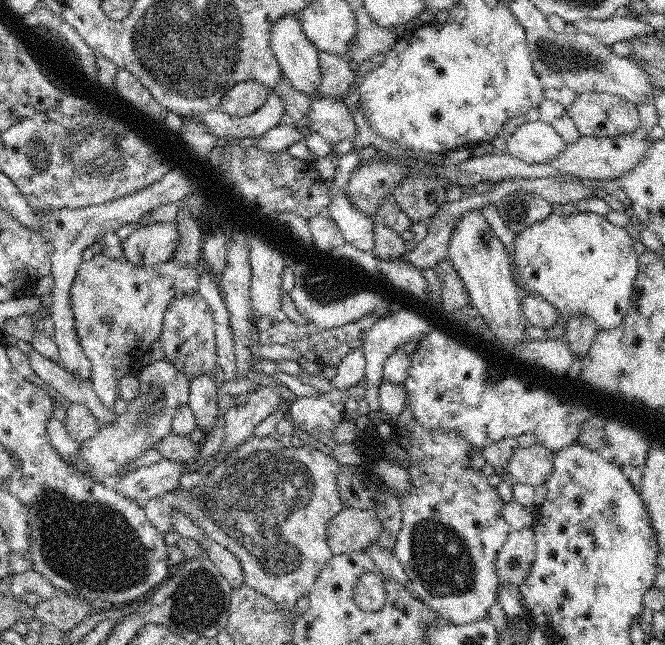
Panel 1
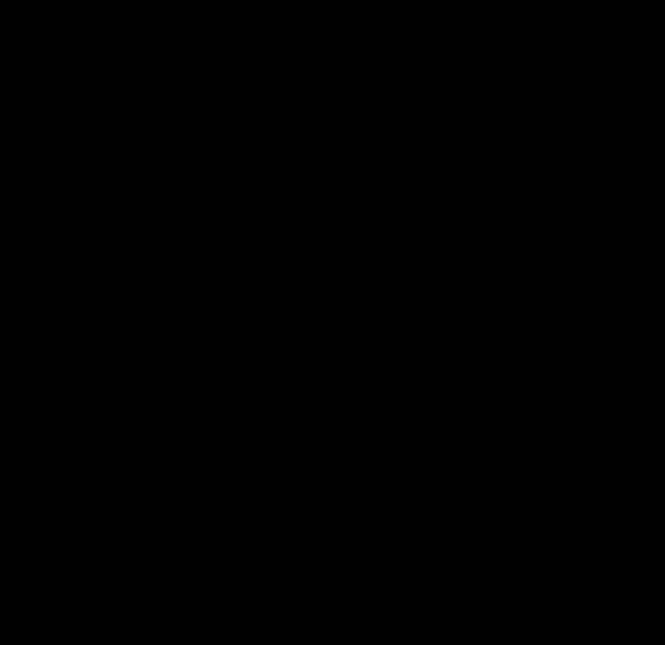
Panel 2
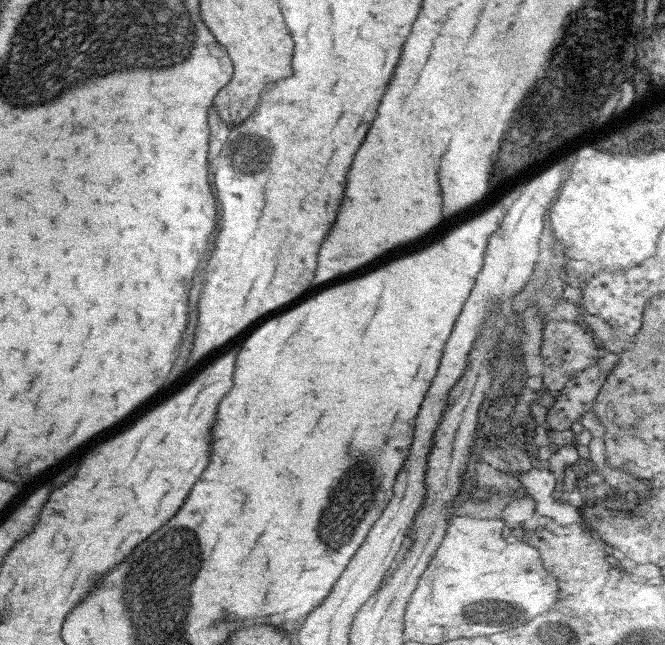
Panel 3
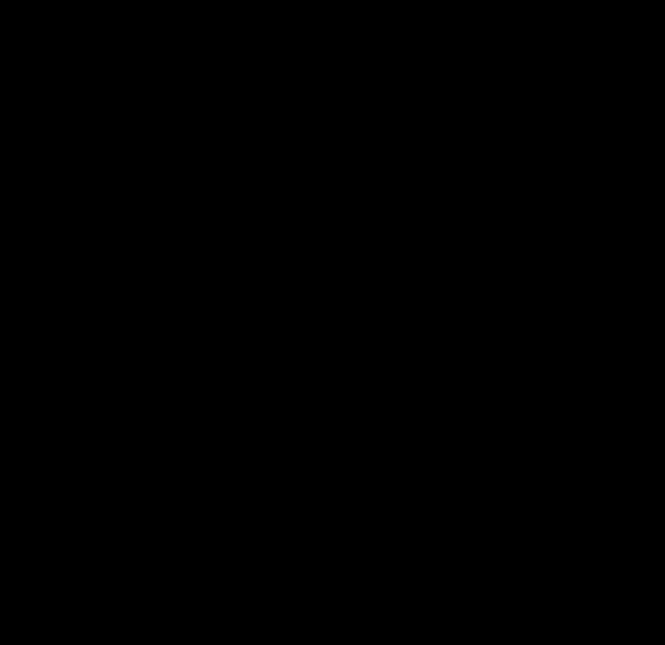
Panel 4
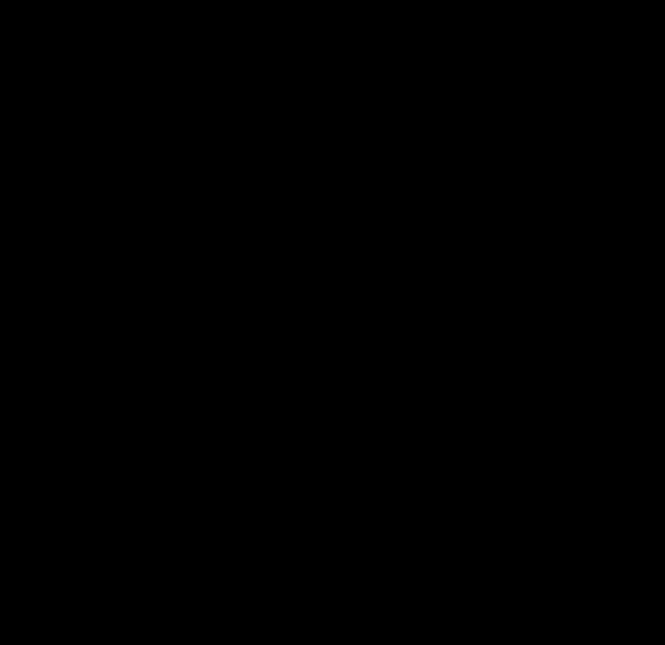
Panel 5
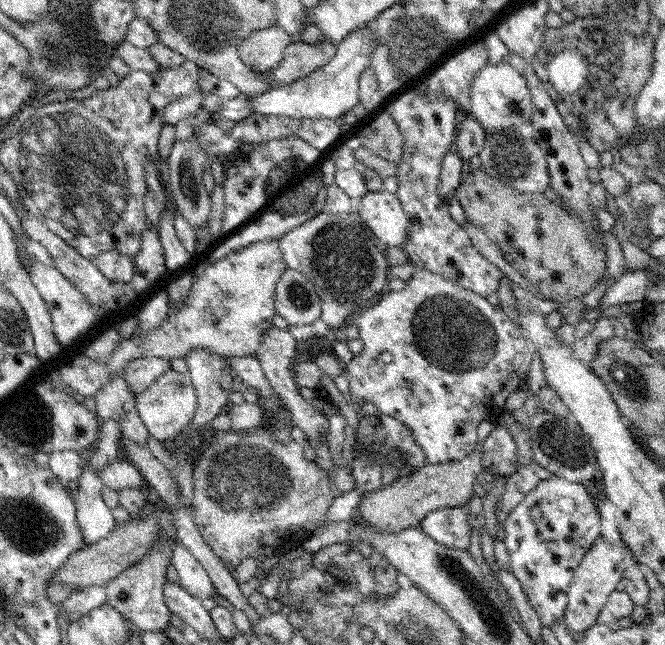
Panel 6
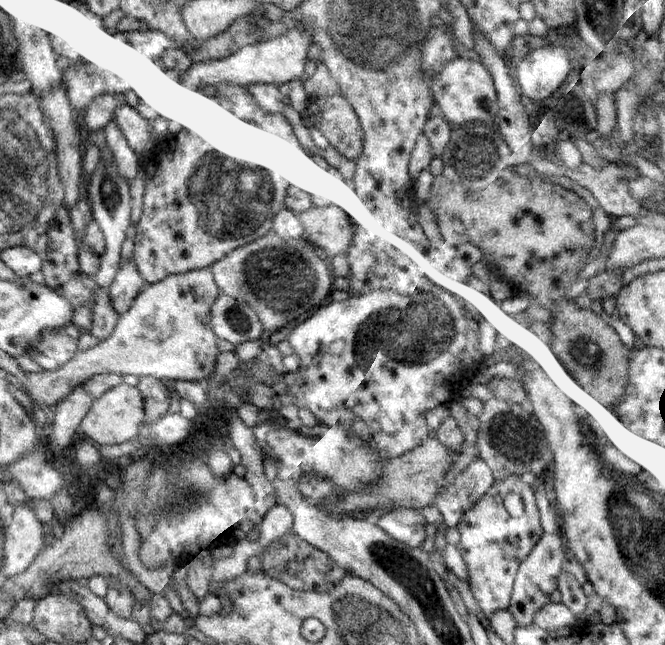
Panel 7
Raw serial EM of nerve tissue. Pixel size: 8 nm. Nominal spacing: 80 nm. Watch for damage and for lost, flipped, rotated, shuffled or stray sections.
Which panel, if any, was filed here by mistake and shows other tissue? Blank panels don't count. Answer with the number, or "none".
3

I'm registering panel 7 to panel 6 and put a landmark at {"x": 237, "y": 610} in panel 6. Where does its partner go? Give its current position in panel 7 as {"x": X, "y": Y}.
{"x": 180, "y": 609}

